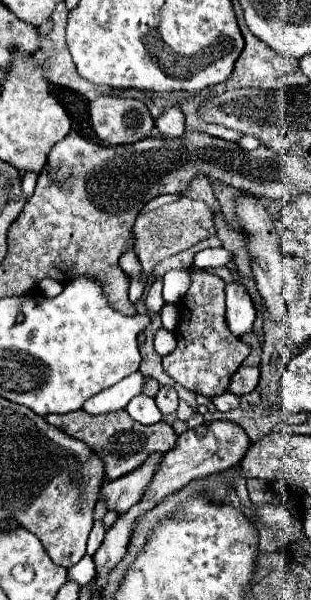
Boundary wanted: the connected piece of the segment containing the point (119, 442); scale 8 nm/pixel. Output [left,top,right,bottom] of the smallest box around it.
[46,409,178,479]

